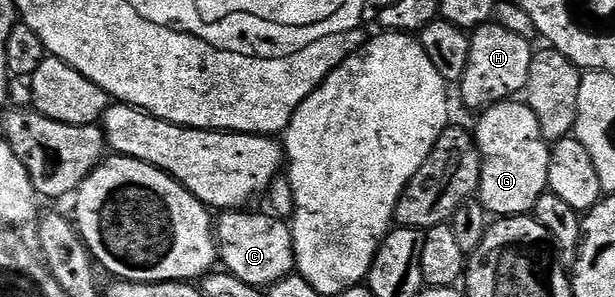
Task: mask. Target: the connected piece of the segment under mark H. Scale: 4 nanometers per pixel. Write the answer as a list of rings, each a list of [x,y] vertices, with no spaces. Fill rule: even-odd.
[[[498,24],[479,25],[477,29],[471,30],[470,59],[466,63],[463,79],[458,83],[461,99],[475,111],[483,111],[490,105],[497,105],[500,101],[523,94],[528,88],[533,52],[531,40]]]

